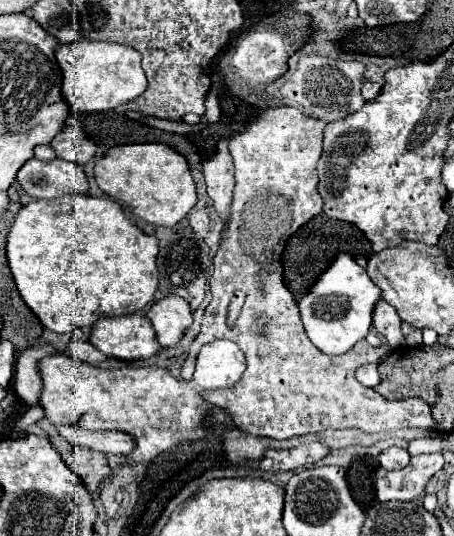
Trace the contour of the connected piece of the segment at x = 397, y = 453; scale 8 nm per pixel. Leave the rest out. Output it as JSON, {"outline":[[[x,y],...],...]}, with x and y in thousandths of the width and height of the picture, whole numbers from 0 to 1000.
{"outline":[[[863,832],[863,836],[846,840],[833,858],[837,858],[841,873],[850,873],[850,877],[885,877],[885,873],[894,873],[903,866],[903,847],[890,836]]]}

